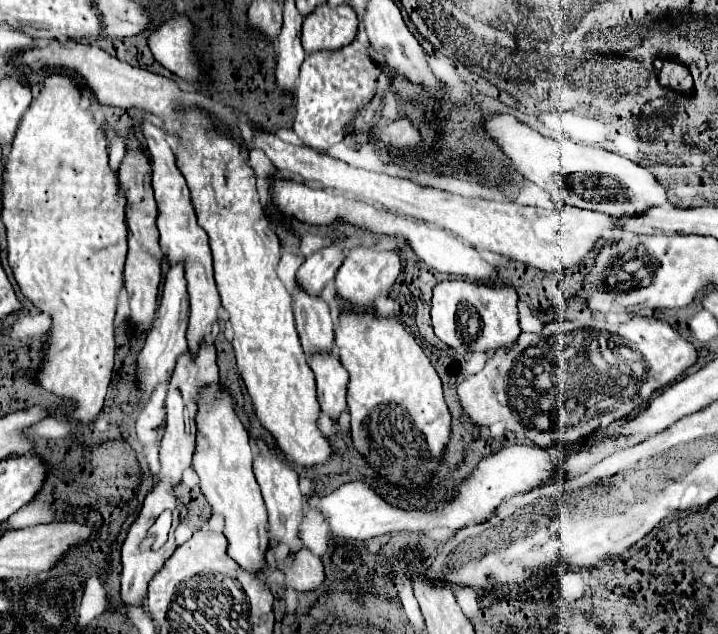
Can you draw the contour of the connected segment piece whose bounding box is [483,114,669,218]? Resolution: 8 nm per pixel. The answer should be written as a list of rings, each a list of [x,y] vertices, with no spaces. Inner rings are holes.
[[[509,114],[487,116],[483,122],[483,132],[497,140],[499,148],[509,156],[513,168],[519,174],[551,194],[555,206],[571,204],[577,208],[625,218],[669,202],[667,188],[647,168],[619,154],[607,152],[603,148],[581,146],[571,140],[559,142],[545,138]]]

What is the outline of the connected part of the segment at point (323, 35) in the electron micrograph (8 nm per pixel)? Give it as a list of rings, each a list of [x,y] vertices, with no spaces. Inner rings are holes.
[[[321,4],[305,18],[301,30],[301,44],[307,54],[339,50],[347,42],[353,42],[357,24],[359,20],[351,6],[341,4],[337,8],[329,8],[327,4]]]

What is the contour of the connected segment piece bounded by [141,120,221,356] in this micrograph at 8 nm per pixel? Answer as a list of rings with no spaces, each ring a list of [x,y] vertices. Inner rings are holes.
[[[149,120],[141,124],[141,132],[145,136],[147,148],[151,152],[151,166],[153,166],[153,190],[155,190],[155,200],[159,206],[159,218],[157,218],[157,228],[159,228],[159,244],[163,248],[163,254],[171,266],[183,264],[185,270],[185,280],[187,280],[187,290],[191,296],[191,316],[189,316],[189,326],[187,326],[187,344],[189,352],[195,356],[205,342],[205,336],[213,332],[213,324],[217,322],[217,310],[221,308],[221,298],[215,288],[213,280],[213,264],[211,264],[211,252],[209,252],[209,242],[207,234],[203,228],[197,224],[195,216],[195,206],[191,204],[191,192],[185,184],[183,174],[179,172],[179,166],[175,162],[175,152],[173,146],[169,144],[169,136]]]

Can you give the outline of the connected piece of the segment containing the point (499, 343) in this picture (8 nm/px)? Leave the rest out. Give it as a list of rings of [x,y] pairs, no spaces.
[[[447,280],[433,288],[431,320],[435,336],[451,348],[465,346],[467,352],[493,354],[499,348],[513,348],[519,336],[517,292],[509,286],[473,284],[467,280]]]

